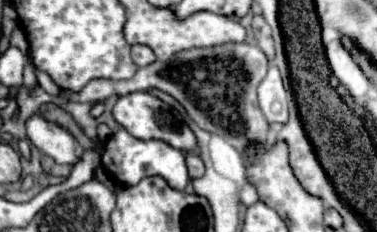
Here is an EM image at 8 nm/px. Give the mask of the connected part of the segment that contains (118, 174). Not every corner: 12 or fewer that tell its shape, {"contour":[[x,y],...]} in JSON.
{"contour":[[120,128],[102,166],[120,186],[162,176],[174,190],[190,182],[182,150],[138,140]]}

